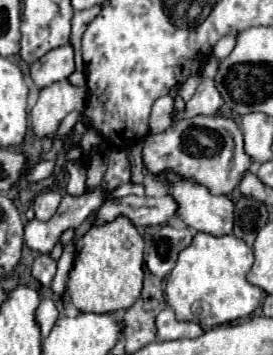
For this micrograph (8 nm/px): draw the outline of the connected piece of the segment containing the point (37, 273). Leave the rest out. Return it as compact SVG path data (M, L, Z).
M49 253L39 255L39 257L33 261L33 277L41 283L41 287L43 287L43 289L41 289L43 297L45 297L45 295L51 297L49 285L51 285L53 277L55 277L55 271L57 271L57 261L51 259Z

